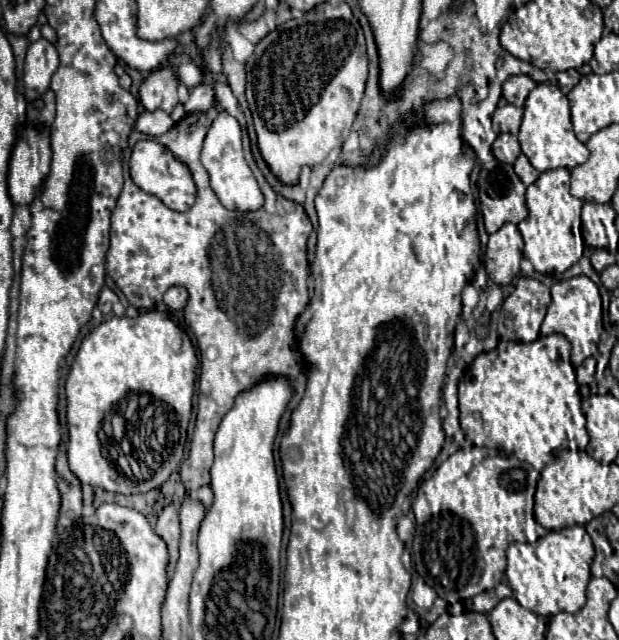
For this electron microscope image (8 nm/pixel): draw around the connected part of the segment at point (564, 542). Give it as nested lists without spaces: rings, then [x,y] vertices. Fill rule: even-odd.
[[[582,525],[550,531],[536,543],[512,543],[506,551],[506,557],[506,577],[514,597],[522,607],[528,607],[530,611],[536,611],[536,615],[546,617],[560,611],[576,613],[586,605],[586,585],[590,581],[588,565],[592,565],[594,547]]]

